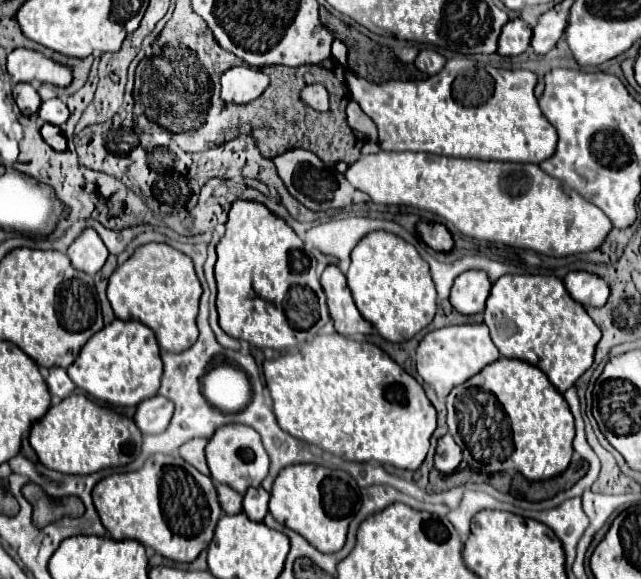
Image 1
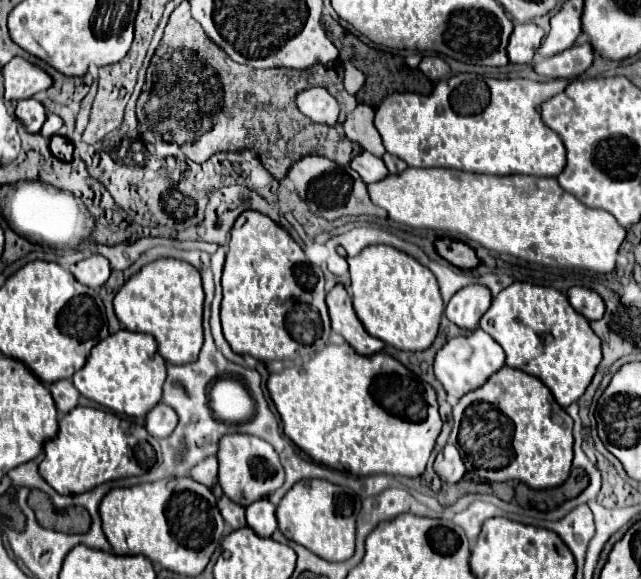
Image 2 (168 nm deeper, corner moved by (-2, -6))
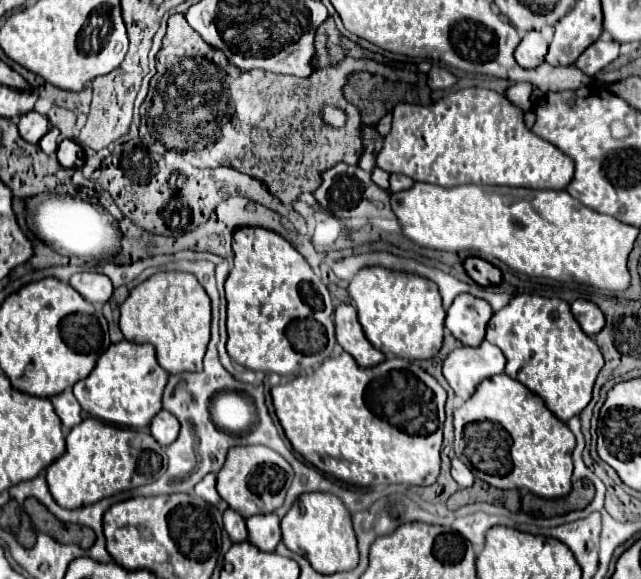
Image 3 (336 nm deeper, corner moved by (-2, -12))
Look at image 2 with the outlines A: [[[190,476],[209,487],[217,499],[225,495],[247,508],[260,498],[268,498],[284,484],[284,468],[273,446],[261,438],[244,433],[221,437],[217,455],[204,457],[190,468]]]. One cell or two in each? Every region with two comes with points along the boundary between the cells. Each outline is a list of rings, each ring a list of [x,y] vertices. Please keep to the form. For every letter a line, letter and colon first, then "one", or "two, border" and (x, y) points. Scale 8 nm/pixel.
A: two, border (216, 455), (217, 481), (224, 494)

